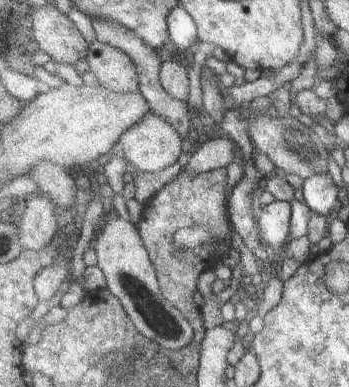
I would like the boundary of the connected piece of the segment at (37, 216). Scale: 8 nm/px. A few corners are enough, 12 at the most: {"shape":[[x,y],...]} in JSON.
{"shape":[[36,193],[19,222],[22,248],[42,250],[56,234],[59,211]]}

